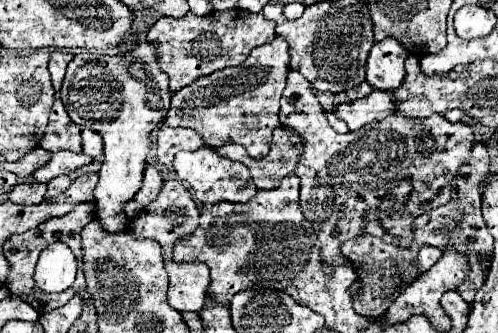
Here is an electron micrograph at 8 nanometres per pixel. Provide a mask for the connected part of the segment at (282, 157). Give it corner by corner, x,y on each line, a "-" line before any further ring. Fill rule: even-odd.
278,126
273,131
272,150
264,160
248,158
246,150
238,144
226,144
216,148
220,156
234,162
242,162
252,172
252,180
260,190
278,188
280,180
296,168
298,158
302,156
302,150
304,150
302,138
286,126

